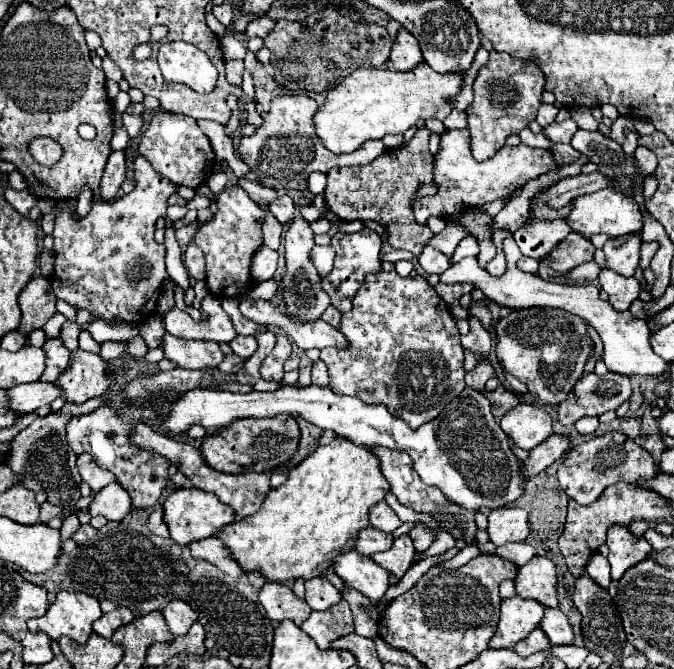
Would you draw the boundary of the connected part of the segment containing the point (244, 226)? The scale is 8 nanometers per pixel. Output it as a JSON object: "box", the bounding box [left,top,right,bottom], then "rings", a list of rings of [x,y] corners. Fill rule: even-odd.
{"box":[193,184,265,298],"rings":[[[239,184],[227,186],[217,196],[217,214],[203,222],[193,242],[203,250],[207,260],[207,288],[215,298],[233,298],[247,292],[253,282],[249,276],[251,254],[263,244],[261,226],[265,222],[265,210],[259,208]]]}

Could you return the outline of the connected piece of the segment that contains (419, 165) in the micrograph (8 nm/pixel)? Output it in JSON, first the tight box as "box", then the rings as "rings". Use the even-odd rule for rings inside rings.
{"box":[325,128,433,254],"rings":[[[421,128],[411,142],[401,148],[387,150],[367,166],[345,166],[331,168],[327,172],[325,200],[329,210],[345,222],[351,220],[375,220],[389,228],[389,244],[421,254],[423,244],[433,236],[425,226],[419,226],[413,218],[411,196],[417,192],[417,184],[433,182],[431,178],[431,152],[429,152],[429,130]]]}

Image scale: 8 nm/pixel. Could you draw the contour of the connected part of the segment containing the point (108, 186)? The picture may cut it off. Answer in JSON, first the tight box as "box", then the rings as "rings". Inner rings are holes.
{"box":[99,152,125,200],"rings":[[[113,152],[107,160],[101,184],[99,184],[99,198],[101,200],[113,200],[117,190],[121,188],[121,182],[125,180],[125,154],[123,152]]]}

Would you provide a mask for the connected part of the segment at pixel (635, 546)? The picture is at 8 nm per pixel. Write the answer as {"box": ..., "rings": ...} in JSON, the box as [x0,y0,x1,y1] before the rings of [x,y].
{"box":[607,526,653,580],"rings":[[[611,526],[607,532],[607,546],[609,546],[609,564],[611,564],[611,578],[617,580],[623,572],[643,558],[647,558],[653,546],[643,538],[635,536],[627,526]]]}

